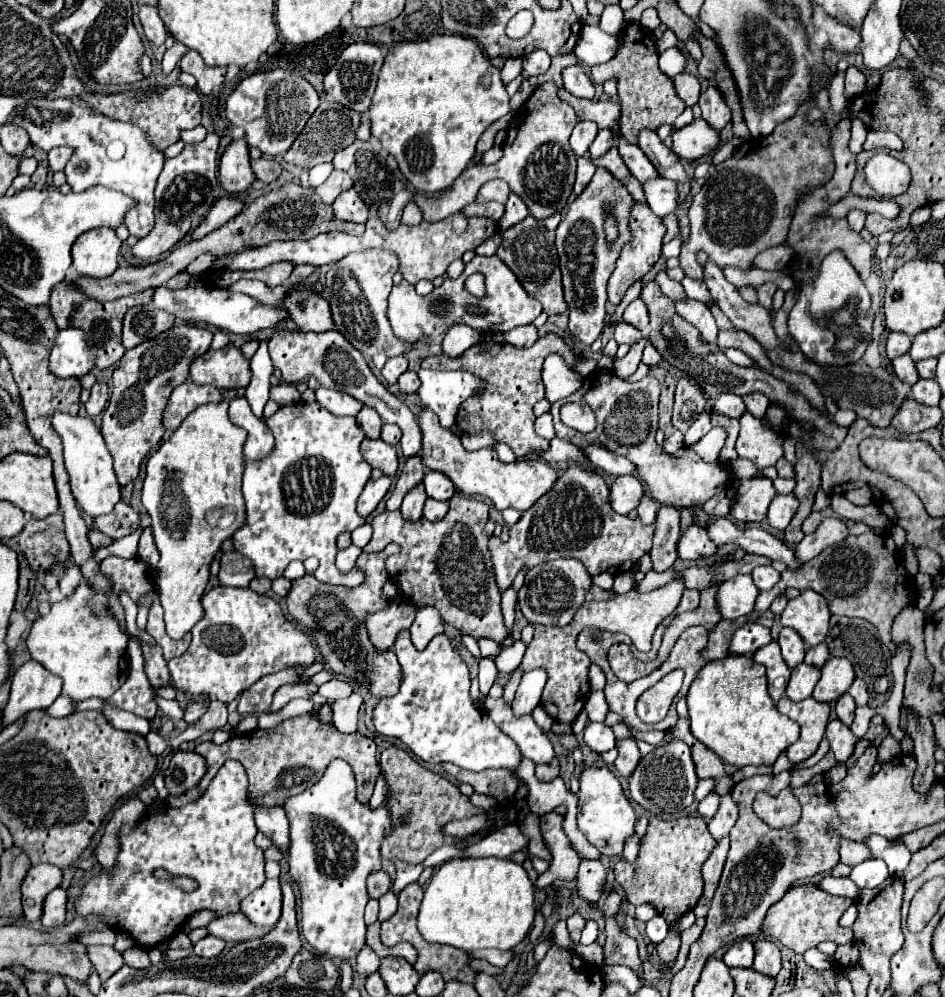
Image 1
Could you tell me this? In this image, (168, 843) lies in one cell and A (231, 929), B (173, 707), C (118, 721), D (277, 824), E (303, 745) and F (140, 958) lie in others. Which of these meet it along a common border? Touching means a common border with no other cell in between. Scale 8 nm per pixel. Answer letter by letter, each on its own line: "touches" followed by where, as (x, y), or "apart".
A: touches (227, 914)
B: apart
C: apart
D: touches (254, 819)
E: touches (212, 779)
F: touches (139, 947)

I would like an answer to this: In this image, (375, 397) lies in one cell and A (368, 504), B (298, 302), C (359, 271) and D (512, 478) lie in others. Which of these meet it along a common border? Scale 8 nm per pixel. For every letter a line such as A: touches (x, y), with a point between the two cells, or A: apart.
A: apart
B: touches (315, 332)
C: touches (350, 343)
D: touches (421, 433)

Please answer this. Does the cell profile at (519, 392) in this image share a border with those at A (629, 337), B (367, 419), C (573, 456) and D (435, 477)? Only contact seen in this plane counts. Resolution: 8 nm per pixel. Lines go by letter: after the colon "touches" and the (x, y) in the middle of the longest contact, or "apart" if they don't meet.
A: apart
B: apart
C: touches (547, 450)
D: apart

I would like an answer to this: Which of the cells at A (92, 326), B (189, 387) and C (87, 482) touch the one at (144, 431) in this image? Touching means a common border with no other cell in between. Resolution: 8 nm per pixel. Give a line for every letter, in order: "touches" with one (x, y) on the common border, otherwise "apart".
A: touches (120, 358)
B: touches (166, 405)
C: touches (111, 457)

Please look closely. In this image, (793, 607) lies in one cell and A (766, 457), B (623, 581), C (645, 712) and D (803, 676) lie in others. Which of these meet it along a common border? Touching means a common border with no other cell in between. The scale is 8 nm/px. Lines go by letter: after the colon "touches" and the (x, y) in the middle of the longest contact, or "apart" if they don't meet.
A: apart
B: apart
C: apart
D: apart

